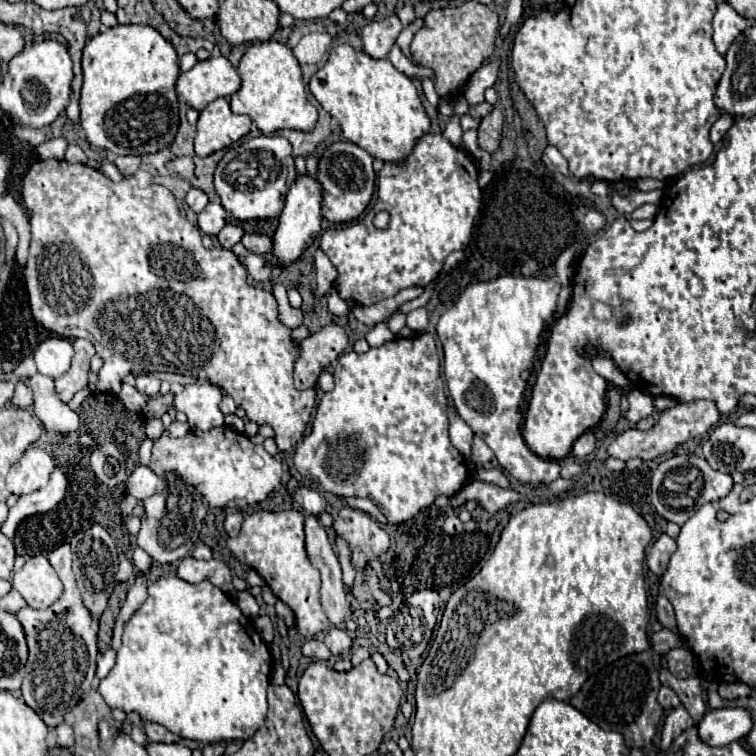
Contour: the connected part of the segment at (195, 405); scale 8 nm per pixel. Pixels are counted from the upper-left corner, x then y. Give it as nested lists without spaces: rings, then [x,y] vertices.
[[[199,382],[185,386],[183,392],[175,396],[175,408],[187,416],[191,430],[207,432],[223,424],[223,414],[219,410],[221,398],[221,388],[209,382]]]

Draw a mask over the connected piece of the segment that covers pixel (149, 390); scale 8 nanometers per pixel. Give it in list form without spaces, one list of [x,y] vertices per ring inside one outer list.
[[[143,374],[137,376],[137,390],[145,396],[157,396],[159,394],[159,386],[161,386],[161,380],[153,374]]]

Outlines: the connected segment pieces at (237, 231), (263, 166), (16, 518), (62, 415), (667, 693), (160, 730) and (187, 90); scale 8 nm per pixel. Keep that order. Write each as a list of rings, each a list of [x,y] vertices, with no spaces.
[[[227,224],[219,234],[217,234],[217,240],[223,248],[233,248],[235,244],[239,244],[243,238],[243,230],[239,226],[231,226]]]
[[[259,136],[229,148],[215,168],[215,192],[223,208],[237,220],[279,218],[289,184],[297,178],[291,144],[283,136]]]
[[[57,466],[45,488],[41,488],[33,494],[21,496],[19,502],[13,508],[9,508],[9,516],[7,516],[7,522],[3,524],[1,532],[5,536],[13,538],[13,534],[15,534],[15,530],[23,518],[49,512],[51,508],[55,508],[65,498],[65,492],[67,492],[67,474],[63,468]]]
[[[33,374],[29,386],[35,396],[35,416],[43,422],[45,430],[51,434],[69,434],[79,428],[77,412],[69,410],[53,390],[53,378],[43,374]]]
[[[663,685],[658,692],[657,700],[663,708],[665,707],[665,710],[676,708],[681,704],[675,692],[668,686]]]
[[[147,722],[145,724],[145,732],[149,736],[151,742],[163,742],[163,744],[179,744],[183,738],[169,732],[167,728],[163,728],[161,724],[153,724],[153,722]]]
[[[209,58],[197,62],[177,80],[177,94],[195,110],[203,110],[221,96],[231,96],[241,88],[241,76],[225,58]]]

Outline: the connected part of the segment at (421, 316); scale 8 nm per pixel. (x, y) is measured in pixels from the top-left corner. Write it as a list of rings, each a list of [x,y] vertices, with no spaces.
[[[417,308],[413,312],[407,314],[407,326],[413,330],[413,332],[423,332],[427,328],[427,310],[425,308]]]

